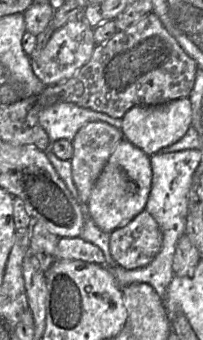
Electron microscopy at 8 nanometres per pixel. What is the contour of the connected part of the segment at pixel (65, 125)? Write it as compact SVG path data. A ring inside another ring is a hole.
M56 102L42 108L38 120L48 134L50 143L58 139L72 141L84 124L93 121L103 121L117 128L122 125L121 118L114 118L71 102Z

